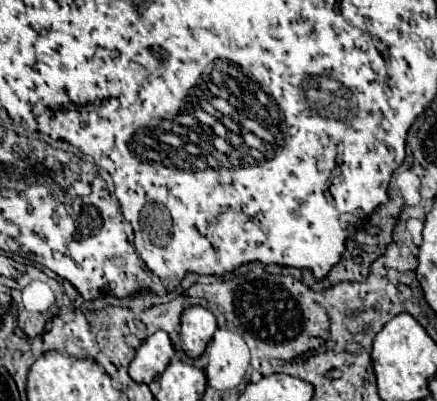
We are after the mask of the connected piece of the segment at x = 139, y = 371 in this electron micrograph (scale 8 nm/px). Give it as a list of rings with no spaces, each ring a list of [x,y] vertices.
[[[165,331],[153,333],[151,337],[147,337],[143,341],[135,359],[129,365],[131,379],[137,383],[149,385],[165,371],[165,367],[173,359],[173,355],[175,355],[175,349],[173,349],[169,335]]]

